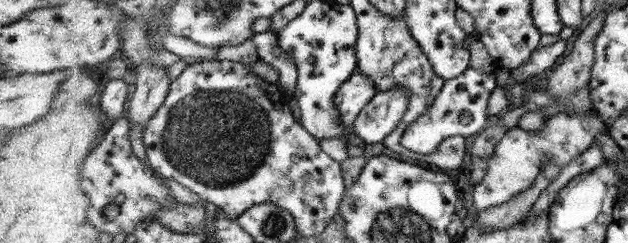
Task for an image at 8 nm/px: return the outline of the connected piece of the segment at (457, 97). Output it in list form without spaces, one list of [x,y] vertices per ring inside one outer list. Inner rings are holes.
[[[478,69],[465,70],[457,78],[445,80],[432,107],[404,131],[403,145],[409,151],[427,155],[433,153],[449,136],[460,135],[465,138],[480,133],[486,127],[485,121],[489,116],[487,114],[489,95],[497,87],[492,73],[488,74]]]

